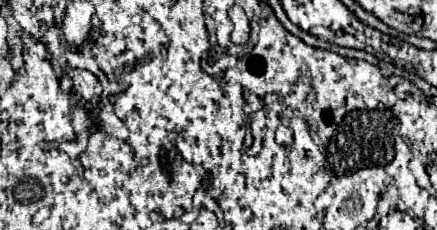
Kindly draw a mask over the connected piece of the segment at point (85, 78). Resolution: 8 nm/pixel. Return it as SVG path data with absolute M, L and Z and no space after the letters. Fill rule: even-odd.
M68 68L66 73L72 78L73 86L75 86L73 90L75 90L75 95L81 98L81 102L89 102L93 96L97 96L101 92L99 80L90 71ZM77 88L79 88L79 92L77 92Z

